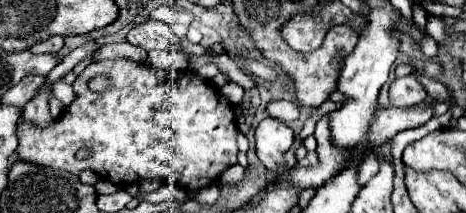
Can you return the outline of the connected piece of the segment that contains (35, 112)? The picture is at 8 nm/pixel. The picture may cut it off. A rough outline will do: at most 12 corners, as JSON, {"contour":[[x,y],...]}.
{"contour":[[46,87],[36,99],[24,105],[22,121],[48,127]]}

